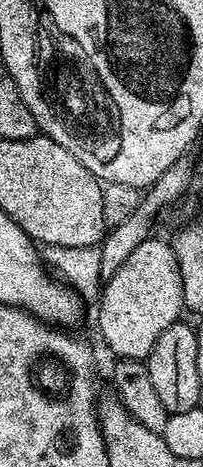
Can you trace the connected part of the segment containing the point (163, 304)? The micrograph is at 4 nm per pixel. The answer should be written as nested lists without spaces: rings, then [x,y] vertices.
[[[149,238],[118,266],[118,274],[104,284],[96,312],[96,324],[100,327],[100,336],[104,344],[113,352],[113,357],[122,360],[147,361],[154,350],[158,338],[162,338],[164,331],[181,319],[180,312],[185,311],[184,295],[182,294],[182,274],[178,270],[178,258],[174,254],[171,243],[166,239]]]

